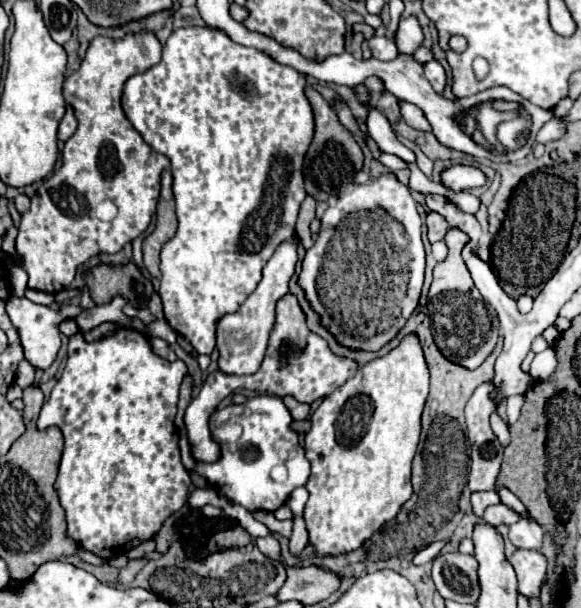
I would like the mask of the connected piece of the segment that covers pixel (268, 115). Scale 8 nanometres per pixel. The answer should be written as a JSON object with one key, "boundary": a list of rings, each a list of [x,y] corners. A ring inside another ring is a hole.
{"boundary":[[[179,28],[175,30],[165,46],[163,46],[163,58],[153,68],[135,74],[127,80],[123,88],[123,112],[133,124],[133,128],[141,134],[141,138],[159,154],[165,154],[171,160],[173,170],[173,194],[177,204],[177,218],[179,228],[177,234],[161,248],[161,288],[159,296],[165,310],[167,324],[179,332],[183,338],[191,342],[197,354],[211,354],[217,344],[217,320],[221,320],[225,314],[237,312],[239,306],[245,302],[245,298],[255,290],[255,286],[261,280],[261,270],[267,264],[267,260],[273,256],[275,248],[295,236],[295,222],[299,204],[307,196],[303,188],[303,160],[305,152],[313,140],[313,112],[309,106],[309,100],[303,94],[305,88],[305,76],[301,72],[295,72],[295,68],[287,68],[279,62],[275,62],[269,54],[259,52],[257,48],[247,48],[241,44],[235,44],[225,32],[215,28]]]}

